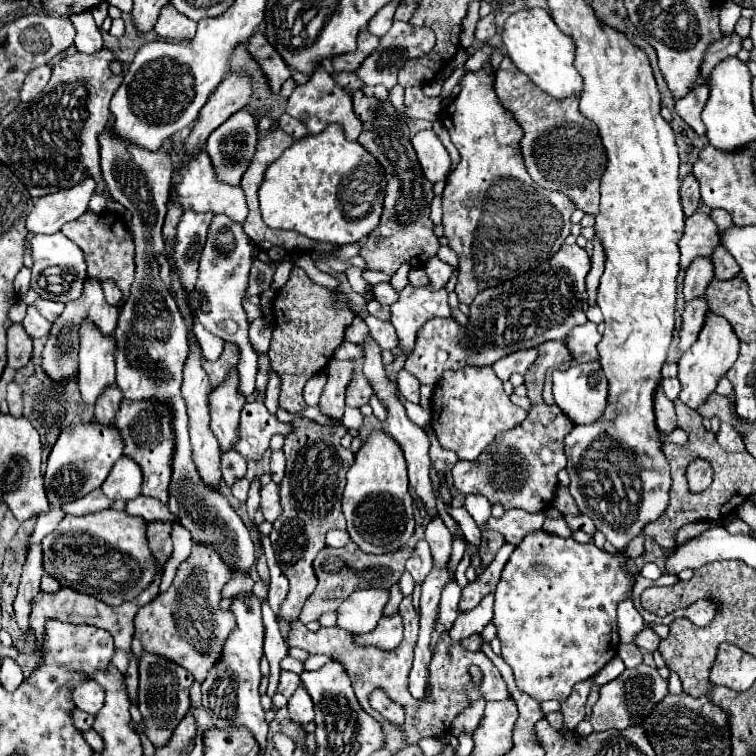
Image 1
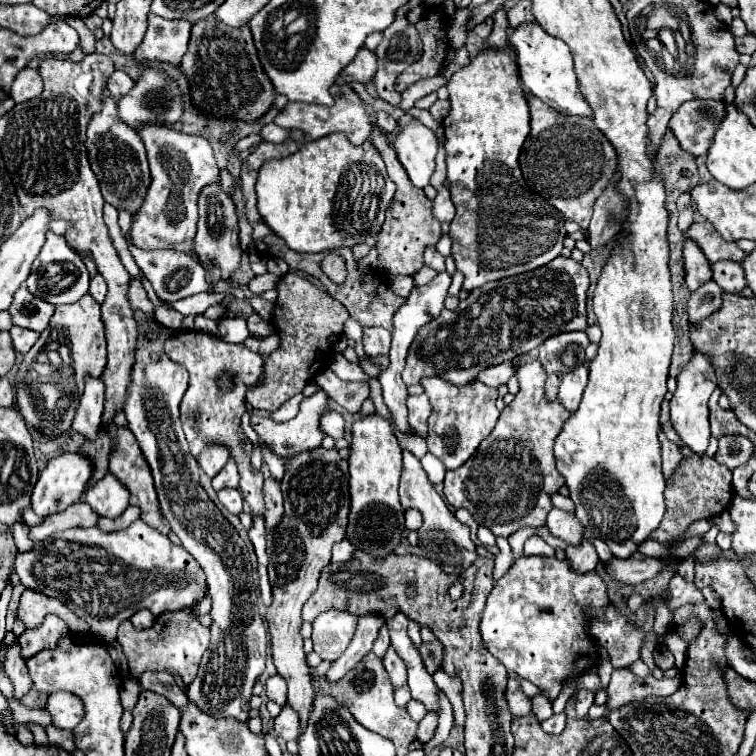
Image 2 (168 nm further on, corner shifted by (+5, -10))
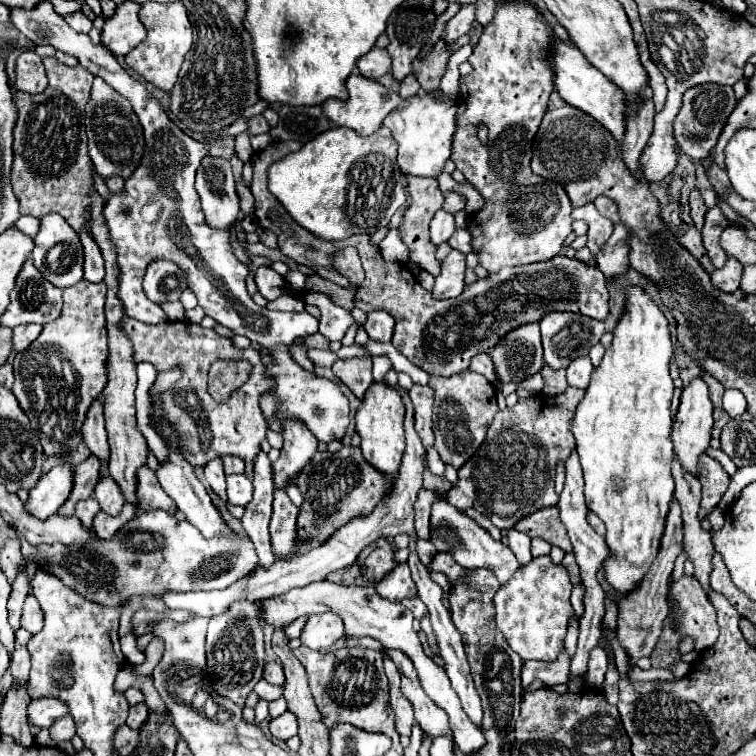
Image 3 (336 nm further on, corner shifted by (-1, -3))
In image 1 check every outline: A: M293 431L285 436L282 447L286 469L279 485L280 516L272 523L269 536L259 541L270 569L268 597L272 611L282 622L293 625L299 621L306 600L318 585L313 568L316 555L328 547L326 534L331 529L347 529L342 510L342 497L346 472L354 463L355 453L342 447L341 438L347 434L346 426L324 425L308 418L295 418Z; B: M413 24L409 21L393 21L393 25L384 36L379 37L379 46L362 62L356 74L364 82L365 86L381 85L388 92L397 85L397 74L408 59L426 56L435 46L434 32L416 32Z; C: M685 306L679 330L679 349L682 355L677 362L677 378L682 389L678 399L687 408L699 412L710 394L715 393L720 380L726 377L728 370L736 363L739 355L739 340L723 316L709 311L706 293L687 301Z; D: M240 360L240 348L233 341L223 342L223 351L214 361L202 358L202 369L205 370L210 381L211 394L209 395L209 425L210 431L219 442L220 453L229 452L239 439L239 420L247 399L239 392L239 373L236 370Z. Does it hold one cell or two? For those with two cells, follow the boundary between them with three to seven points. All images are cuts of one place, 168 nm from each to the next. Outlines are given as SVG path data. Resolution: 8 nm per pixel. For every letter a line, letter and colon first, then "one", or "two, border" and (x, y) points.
A: two, border (269, 536), (277, 565), (288, 580), (288, 590), (278, 608), (278, 617)
B: one
C: two, border (708, 310), (697, 338), (682, 354)
D: two, border (235, 369), (219, 386), (211, 391)

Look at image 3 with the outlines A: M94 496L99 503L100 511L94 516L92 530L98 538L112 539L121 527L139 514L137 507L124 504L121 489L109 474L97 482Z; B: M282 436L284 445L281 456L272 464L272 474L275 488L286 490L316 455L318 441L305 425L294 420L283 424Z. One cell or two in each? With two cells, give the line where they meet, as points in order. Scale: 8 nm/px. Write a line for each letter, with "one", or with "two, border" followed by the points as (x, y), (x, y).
A: two, border (124, 504), (120, 511), (114, 515), (102, 510), (100, 511)
B: one

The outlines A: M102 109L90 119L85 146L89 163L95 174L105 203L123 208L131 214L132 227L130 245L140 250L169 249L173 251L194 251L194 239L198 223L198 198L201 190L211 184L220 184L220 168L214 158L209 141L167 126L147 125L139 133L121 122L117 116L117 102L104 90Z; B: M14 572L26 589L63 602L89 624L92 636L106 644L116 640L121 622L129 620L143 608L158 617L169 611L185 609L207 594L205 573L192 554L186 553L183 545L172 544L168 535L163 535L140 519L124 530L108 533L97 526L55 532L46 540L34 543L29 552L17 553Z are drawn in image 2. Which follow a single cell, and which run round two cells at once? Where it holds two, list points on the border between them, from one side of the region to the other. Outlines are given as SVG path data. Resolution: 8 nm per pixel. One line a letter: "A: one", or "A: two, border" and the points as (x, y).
A: two, border (139, 133), (146, 153), (150, 182), (144, 201), (133, 217)
B: one

